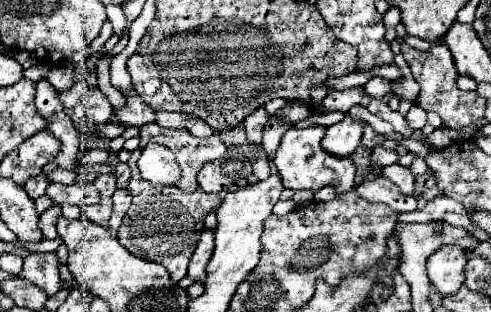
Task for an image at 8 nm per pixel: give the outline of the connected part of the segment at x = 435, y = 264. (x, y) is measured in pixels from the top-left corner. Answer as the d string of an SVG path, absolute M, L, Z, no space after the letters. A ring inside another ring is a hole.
M442 246L428 260L428 278L434 288L444 294L456 294L464 284L464 264L468 262L468 252L460 246Z

